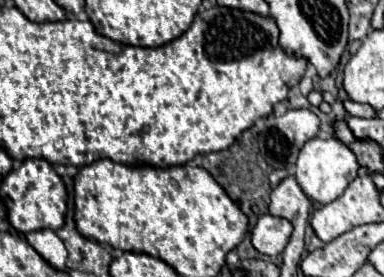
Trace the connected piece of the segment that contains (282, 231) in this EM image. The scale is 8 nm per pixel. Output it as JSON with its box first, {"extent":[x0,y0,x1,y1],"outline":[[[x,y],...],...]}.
{"extent":[252,214,292,256],"outline":[[[264,214],[258,218],[252,230],[252,244],[260,254],[278,256],[284,252],[290,234],[292,234],[292,224],[288,224],[288,220]]]}

